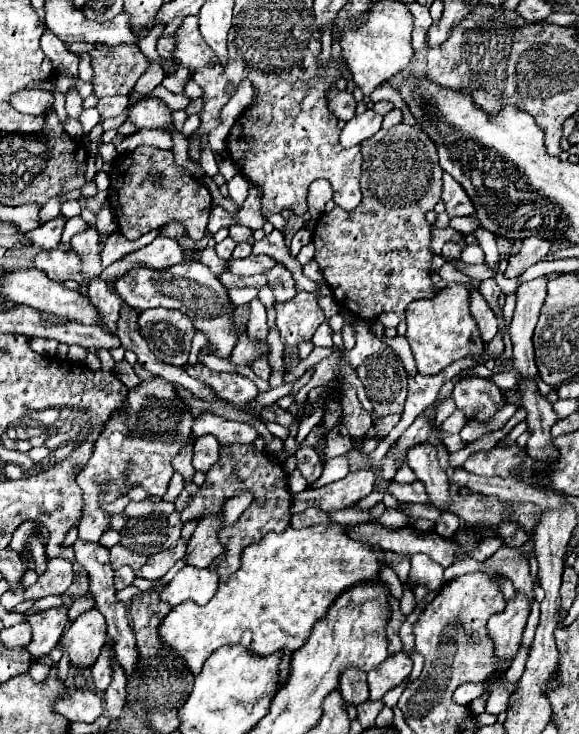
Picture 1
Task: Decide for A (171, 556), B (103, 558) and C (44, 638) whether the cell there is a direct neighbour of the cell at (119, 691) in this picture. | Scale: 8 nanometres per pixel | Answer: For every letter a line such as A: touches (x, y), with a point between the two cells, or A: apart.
A: apart
B: touches (121, 667)
C: apart

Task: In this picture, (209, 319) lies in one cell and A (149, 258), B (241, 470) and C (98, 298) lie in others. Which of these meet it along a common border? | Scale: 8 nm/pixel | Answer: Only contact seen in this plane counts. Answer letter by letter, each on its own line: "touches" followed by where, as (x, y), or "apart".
A: touches (149, 267)
B: apart
C: touches (117, 293)

